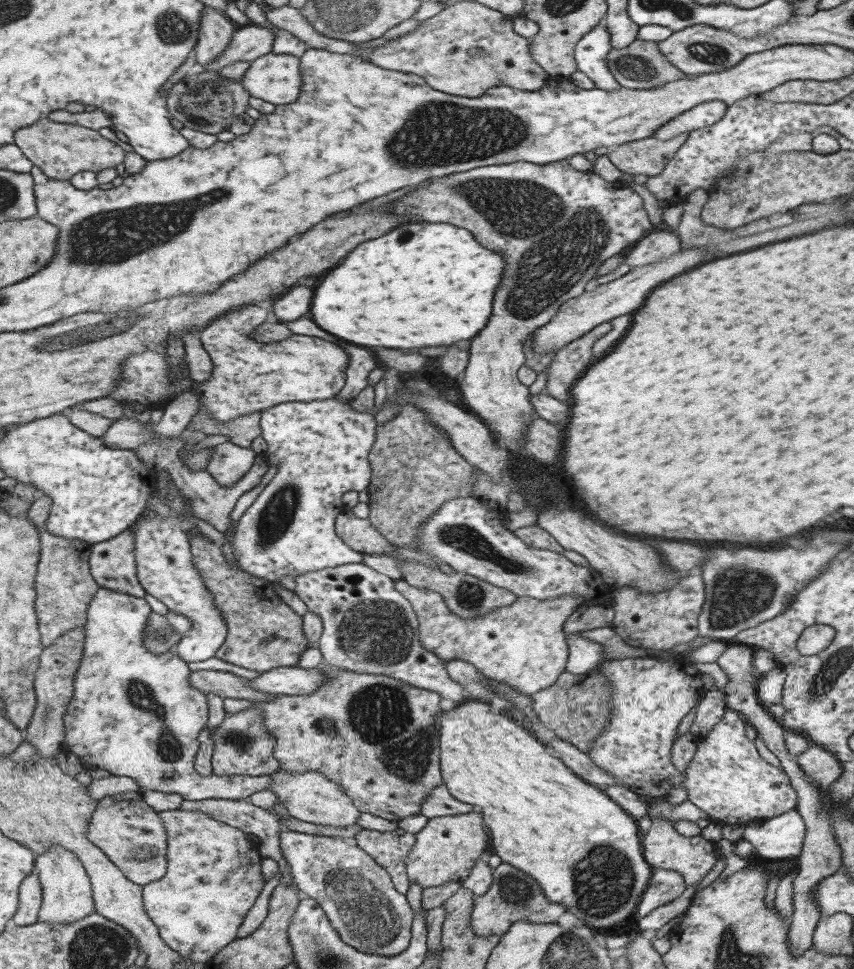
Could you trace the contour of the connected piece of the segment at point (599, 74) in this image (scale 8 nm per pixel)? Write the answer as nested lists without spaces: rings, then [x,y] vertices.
[[[600,22],[581,36],[575,45],[573,54],[576,71],[585,74],[589,80],[593,81],[593,86],[613,91],[619,88],[619,84],[606,66],[609,49],[611,49],[609,34]]]

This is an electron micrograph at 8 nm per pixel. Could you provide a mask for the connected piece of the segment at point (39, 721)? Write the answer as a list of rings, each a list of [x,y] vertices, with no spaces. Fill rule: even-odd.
[[[73,628],[61,633],[49,644],[42,648],[38,658],[37,670],[32,681],[35,691],[35,708],[29,718],[29,724],[24,728],[24,740],[31,743],[37,749],[38,756],[42,758],[55,758],[59,750],[63,750],[65,728],[63,718],[65,709],[69,706],[69,699],[73,698],[73,675],[77,671],[77,665],[81,663],[83,655],[83,641],[85,641],[85,628]]]

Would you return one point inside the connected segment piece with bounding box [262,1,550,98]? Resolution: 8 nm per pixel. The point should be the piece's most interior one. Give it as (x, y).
(465, 49)

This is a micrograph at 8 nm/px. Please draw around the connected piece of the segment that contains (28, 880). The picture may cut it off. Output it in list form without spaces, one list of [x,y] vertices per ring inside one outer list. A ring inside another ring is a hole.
[[[33,870],[21,881],[18,888],[18,904],[12,919],[15,926],[29,926],[37,922],[41,906],[40,882]]]

